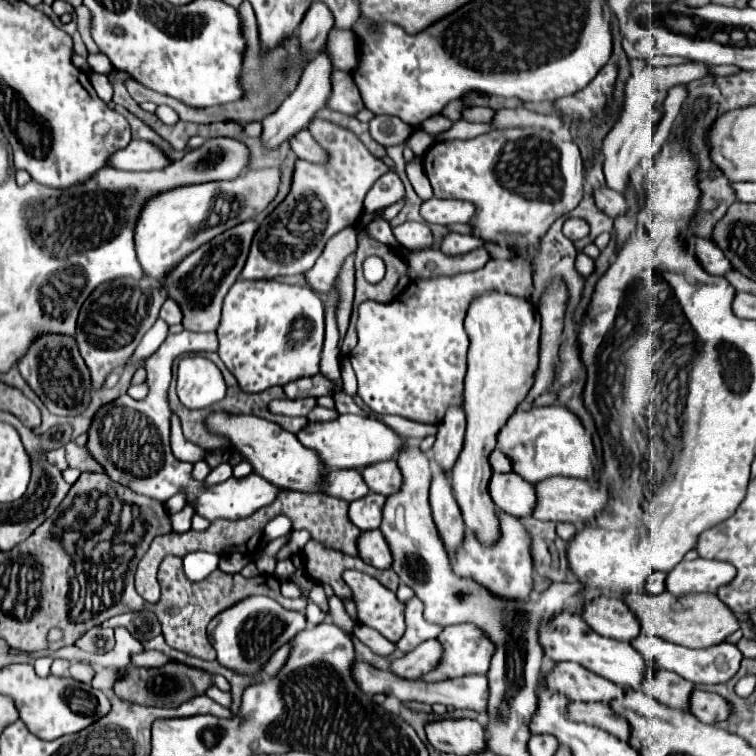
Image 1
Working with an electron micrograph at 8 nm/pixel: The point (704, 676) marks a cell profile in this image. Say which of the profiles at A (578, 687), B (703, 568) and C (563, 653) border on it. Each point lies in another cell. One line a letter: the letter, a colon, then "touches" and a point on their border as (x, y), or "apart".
A: apart
B: apart
C: touches (642, 655)

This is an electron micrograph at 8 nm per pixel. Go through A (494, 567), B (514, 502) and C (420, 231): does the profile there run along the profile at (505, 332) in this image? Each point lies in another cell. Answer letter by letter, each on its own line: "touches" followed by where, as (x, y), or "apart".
A: touches (492, 543)
B: touches (490, 494)
C: apart

